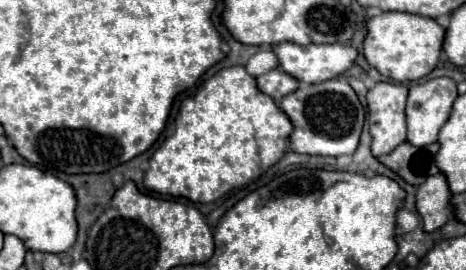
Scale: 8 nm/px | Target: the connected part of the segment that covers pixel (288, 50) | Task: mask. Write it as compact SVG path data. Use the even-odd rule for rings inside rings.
M280 43L280 47L272 49L278 55L280 69L296 77L299 85L318 85L328 79L334 79L346 73L358 57L358 51L352 45L340 43L316 47Z

